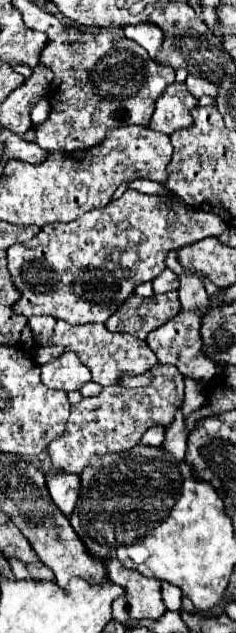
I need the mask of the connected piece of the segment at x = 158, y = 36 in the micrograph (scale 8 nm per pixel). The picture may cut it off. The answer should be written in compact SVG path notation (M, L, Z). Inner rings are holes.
M153 23L129 25L129 27L123 27L123 33L125 33L127 39L133 39L141 47L145 47L151 57L155 57L159 53L159 49L161 49L163 31L159 27L153 27Z

